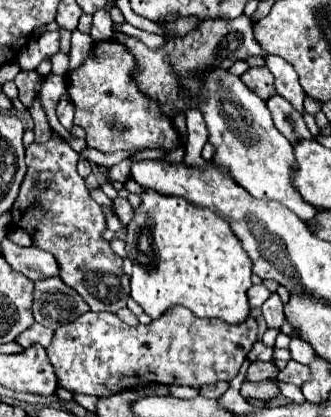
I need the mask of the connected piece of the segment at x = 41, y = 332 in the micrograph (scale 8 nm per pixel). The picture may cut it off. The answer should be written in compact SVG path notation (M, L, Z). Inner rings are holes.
M33 323L33 327L29 327L29 329L25 329L21 335L17 335L17 343L21 345L21 347L29 347L31 343L41 343L43 347L47 347L49 343L51 343L51 337L53 337L53 329L49 329L49 327L43 327L43 325L39 325L39 323Z

